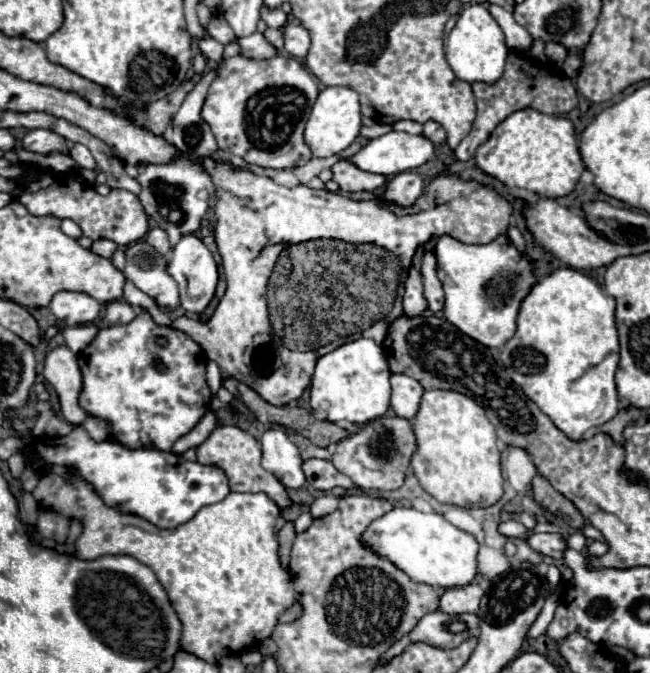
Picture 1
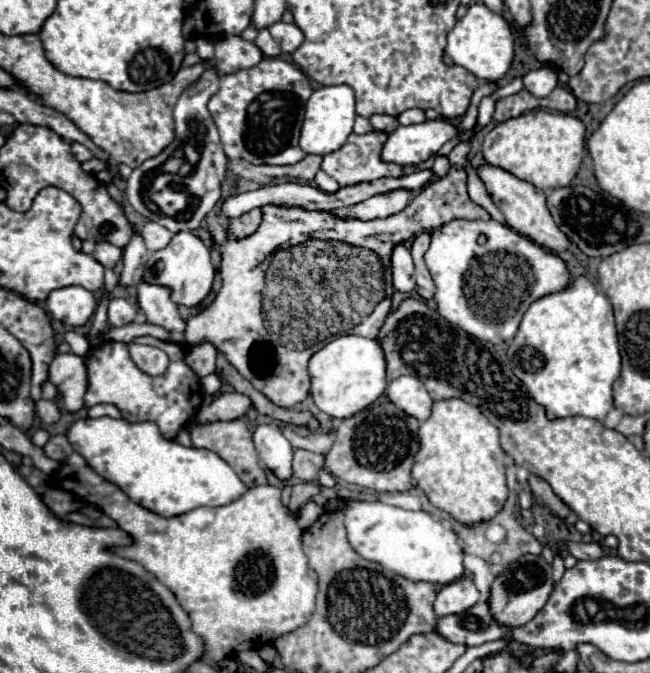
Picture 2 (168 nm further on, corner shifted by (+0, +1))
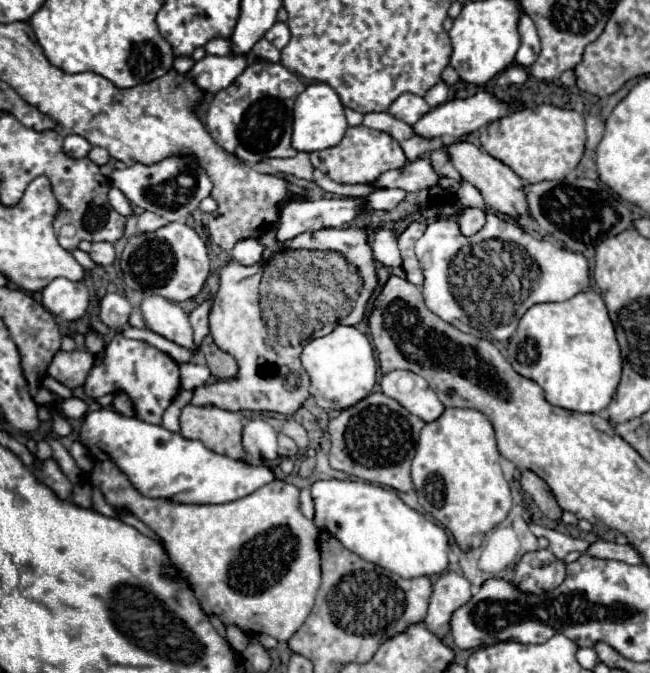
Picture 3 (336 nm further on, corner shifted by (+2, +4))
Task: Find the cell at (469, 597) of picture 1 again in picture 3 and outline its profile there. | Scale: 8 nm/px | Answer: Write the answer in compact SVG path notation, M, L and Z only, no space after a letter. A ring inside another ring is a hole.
M446 572L434 584L428 616L424 620L426 628L438 636L446 636L450 632L450 616L454 610L464 606L470 600L470 582L456 572Z

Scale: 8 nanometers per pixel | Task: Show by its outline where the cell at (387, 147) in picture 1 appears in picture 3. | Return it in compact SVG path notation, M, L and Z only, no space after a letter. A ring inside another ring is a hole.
M478 92L476 96L470 96L466 100L448 100L436 108L432 108L428 114L424 114L414 126L412 126L412 132L420 138L426 138L426 140L434 140L434 138L458 138L458 136L464 136L464 134L470 134L502 116L506 116L510 110L514 110L514 106L508 106L500 100L496 100L492 94L488 92Z

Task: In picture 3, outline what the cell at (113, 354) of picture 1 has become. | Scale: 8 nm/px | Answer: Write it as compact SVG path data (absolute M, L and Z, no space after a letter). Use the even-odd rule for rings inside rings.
M116 334L104 348L102 358L94 364L84 384L84 394L88 398L124 392L132 400L136 418L150 424L162 424L162 414L172 404L178 390L180 390L180 368L168 354L156 350L148 342L128 340L120 334Z

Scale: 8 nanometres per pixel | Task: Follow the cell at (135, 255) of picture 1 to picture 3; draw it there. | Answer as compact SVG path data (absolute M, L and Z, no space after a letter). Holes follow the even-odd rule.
M146 294L140 304L140 310L146 326L152 332L180 346L192 348L192 328L188 322L188 314L178 304L156 294Z

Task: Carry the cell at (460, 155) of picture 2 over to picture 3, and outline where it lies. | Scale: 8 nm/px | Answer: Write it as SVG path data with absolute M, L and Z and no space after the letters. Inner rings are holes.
M444 146L444 148L438 148L438 150L434 150L432 154L430 154L430 160L432 160L432 166L434 166L434 170L440 174L440 176L446 176L446 178L452 178L452 180L462 180L460 178L460 174L456 172L456 168L452 166L452 162L450 162L450 156L448 156L448 148Z

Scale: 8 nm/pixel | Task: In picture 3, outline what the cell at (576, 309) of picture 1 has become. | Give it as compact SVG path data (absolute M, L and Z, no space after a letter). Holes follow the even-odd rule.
M586 290L566 302L534 304L510 338L508 362L520 376L536 382L552 406L592 414L604 410L620 382L622 358L602 296Z

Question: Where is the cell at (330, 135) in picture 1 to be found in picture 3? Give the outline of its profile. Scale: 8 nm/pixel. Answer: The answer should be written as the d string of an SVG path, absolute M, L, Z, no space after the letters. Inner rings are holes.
M322 82L310 84L294 104L294 132L292 132L292 146L300 152L314 152L314 150L326 150L344 138L344 132L348 128L346 114L344 114L344 104L340 96Z

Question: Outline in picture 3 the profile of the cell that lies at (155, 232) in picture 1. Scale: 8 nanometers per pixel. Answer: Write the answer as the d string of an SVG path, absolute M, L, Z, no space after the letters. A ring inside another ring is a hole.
M142 212L138 216L138 228L140 228L140 232L156 232L158 228L162 228L166 224L168 222L164 218L160 218L160 216L152 214L152 212Z

